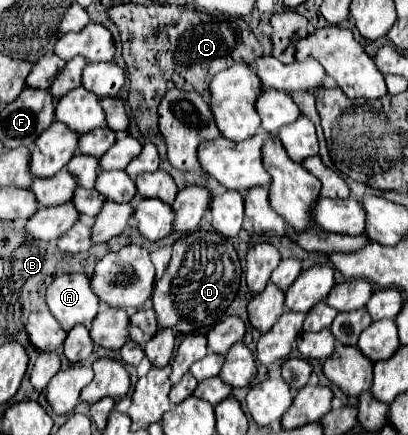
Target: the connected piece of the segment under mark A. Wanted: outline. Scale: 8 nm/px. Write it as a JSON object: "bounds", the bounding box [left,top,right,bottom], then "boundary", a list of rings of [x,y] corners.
{"bounds":[46,274,98,332],"boundary":[[[84,274],[54,278],[46,290],[46,304],[66,332],[76,324],[92,322],[98,312],[98,298],[90,290],[90,280]]]}

